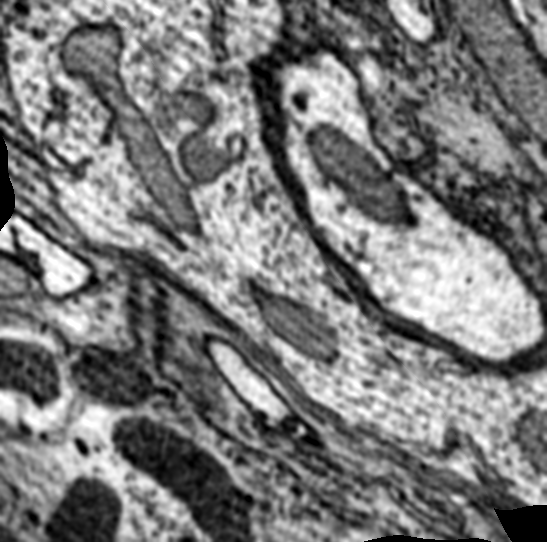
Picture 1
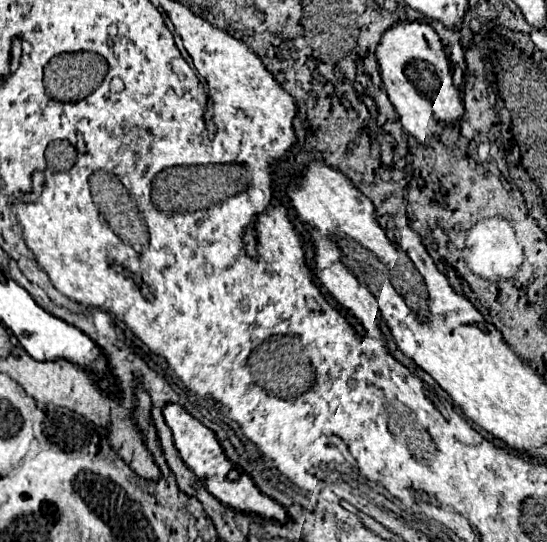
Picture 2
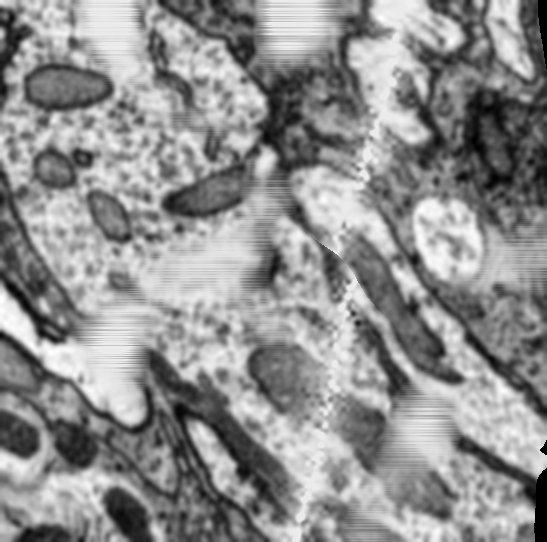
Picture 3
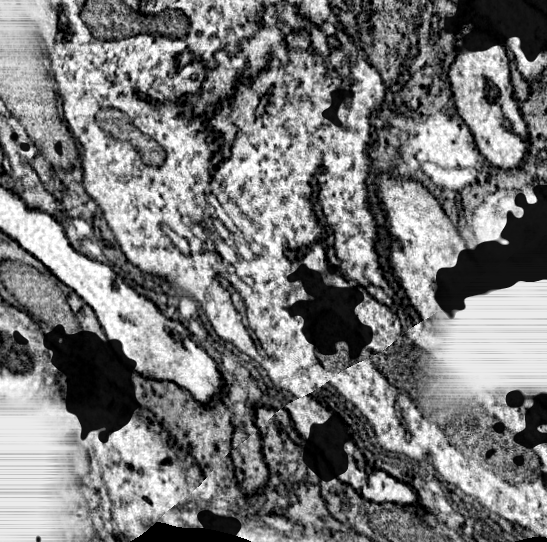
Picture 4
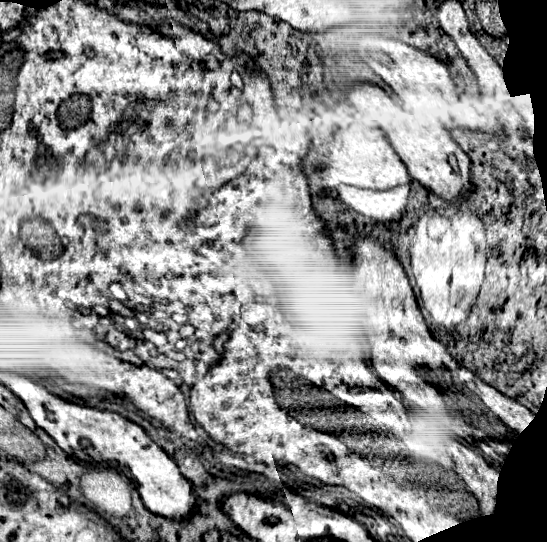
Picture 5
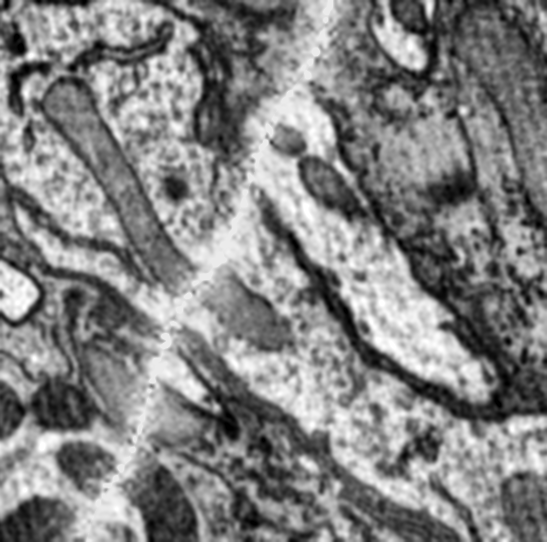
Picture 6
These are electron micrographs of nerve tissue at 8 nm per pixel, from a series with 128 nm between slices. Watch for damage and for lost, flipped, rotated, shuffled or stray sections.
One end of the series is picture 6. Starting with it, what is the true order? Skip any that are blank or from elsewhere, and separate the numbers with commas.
6, 1, 2, 3, 4, 5

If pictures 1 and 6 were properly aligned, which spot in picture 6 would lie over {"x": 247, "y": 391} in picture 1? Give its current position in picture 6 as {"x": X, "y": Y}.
{"x": 196, "y": 397}

